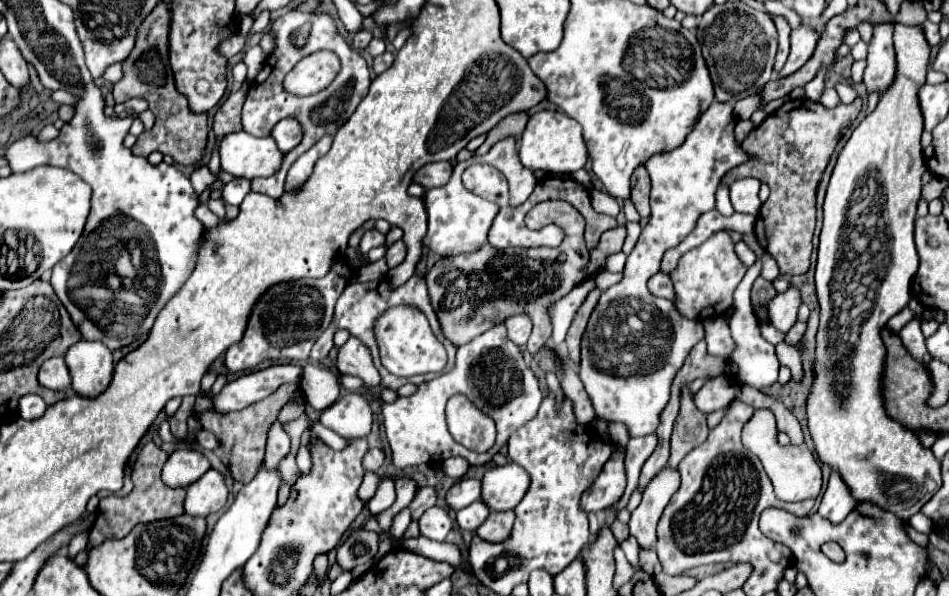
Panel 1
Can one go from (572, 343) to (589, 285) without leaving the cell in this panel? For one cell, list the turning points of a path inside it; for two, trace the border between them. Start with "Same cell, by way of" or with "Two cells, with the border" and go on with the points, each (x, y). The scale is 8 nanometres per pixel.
Two cells, with the border (564, 345), (569, 327), (579, 307), (585, 302), (587, 295), (596, 288)

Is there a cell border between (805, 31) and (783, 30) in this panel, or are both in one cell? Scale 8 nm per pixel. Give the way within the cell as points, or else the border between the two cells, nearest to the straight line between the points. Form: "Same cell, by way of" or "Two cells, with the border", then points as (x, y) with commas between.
Two cells, with the border (777, 76), (779, 71), (781, 71), (781, 69), (783, 69), (783, 67), (785, 66), (785, 63), (789, 58), (789, 53), (791, 52), (792, 30)

